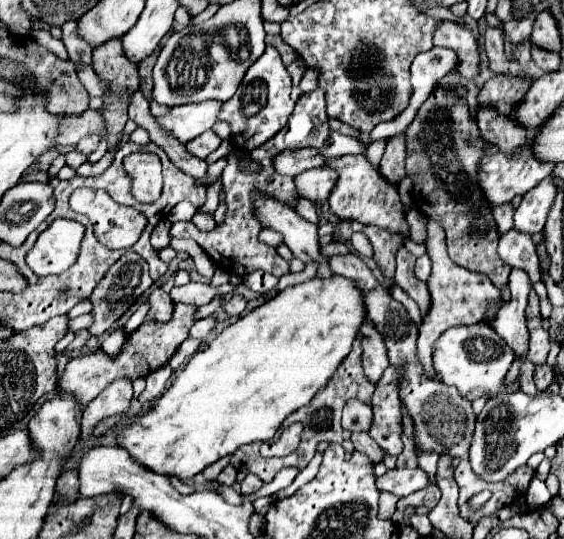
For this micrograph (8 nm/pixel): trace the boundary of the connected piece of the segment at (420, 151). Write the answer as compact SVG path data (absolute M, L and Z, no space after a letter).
M437 88L407 126L405 142L407 176L413 180L413 202L421 214L445 228L449 258L457 266L487 274L497 288L505 288L511 266L501 262L497 254L499 232L491 206L477 190L477 166L487 142L481 142L477 124L469 116L467 102L453 92Z

